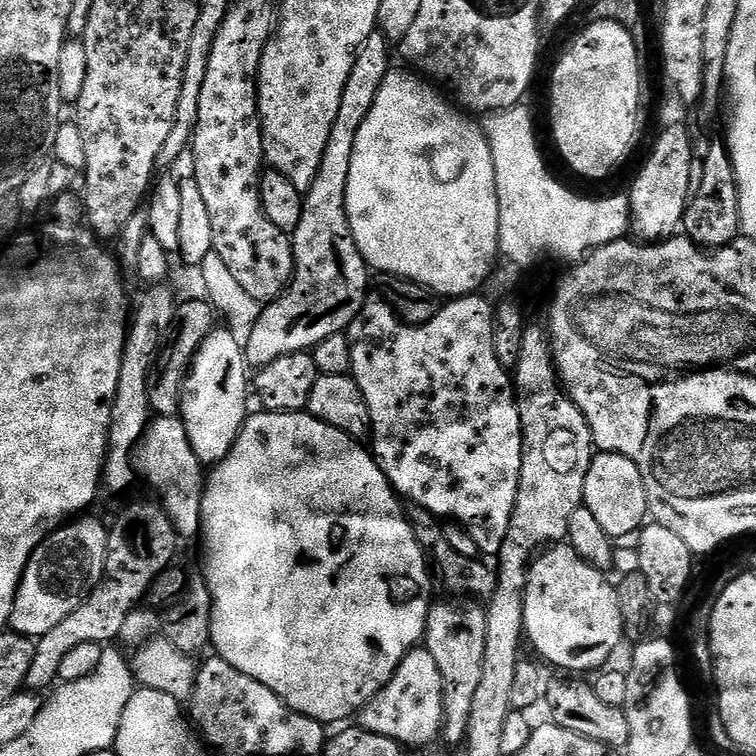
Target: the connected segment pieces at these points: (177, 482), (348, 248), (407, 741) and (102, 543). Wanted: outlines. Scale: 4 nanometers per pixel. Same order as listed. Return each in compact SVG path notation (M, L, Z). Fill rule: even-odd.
M156 416L138 445L138 460L144 463L144 472L149 482L160 491L162 507L172 519L177 533L181 537L199 537L206 472L190 446L184 421L179 416Z
M377 30L356 51L354 70L350 70L350 78L346 78L346 90L342 90L342 103L338 105L338 118L334 118L334 130L330 130L330 142L326 146L326 154L322 154L322 166L318 166L318 174L310 190L303 193L302 222L298 222L298 230L291 233L292 253L296 263L292 281L277 300L263 305L258 322L248 331L246 343L243 345L245 361L253 369L264 368L274 362L274 358L282 358L282 354L309 351L318 342L322 342L322 338L344 332L362 310L365 300L369 299L370 269L352 237L346 210L346 186L350 174L350 158L354 154L354 138L358 138L358 130L362 130L362 122L366 122L366 114L370 114L370 106L374 106L374 98L378 98L378 90L390 71L388 59L392 52L388 47L388 37Z
M417 646L405 654L402 662L396 668L396 672L390 678L390 682L386 682L386 686L382 690L378 690L378 694L374 694L374 698L370 698L368 705L360 709L358 713L359 727L363 728L365 732L382 734L405 746L428 744L435 736L437 739L443 721L444 683L442 676L438 674L438 668L434 666L434 658L430 658L427 648L423 646Z
M87 516L61 523L34 550L12 603L8 619L11 631L29 638L50 634L50 630L54 630L54 626L74 611L104 579L109 529L102 521Z

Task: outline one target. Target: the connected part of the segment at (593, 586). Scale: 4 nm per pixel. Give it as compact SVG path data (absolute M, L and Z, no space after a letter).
M571 546L549 547L547 550L541 551L539 555L533 559L528 569L528 580L524 584L524 630L527 643L530 642L536 647L537 653L535 652L535 655L547 661L553 669L565 668L565 670L568 671L565 673L568 674L588 674L584 672L590 671L589 673L591 673L593 670L603 669L605 665L611 661L608 659L611 658L612 651L619 646L620 640L623 641L625 639L622 610L620 609L620 603L618 602L618 594L616 593L614 584L611 584L604 576L607 575L599 568L591 568L589 564L587 564L587 562L571 548Z

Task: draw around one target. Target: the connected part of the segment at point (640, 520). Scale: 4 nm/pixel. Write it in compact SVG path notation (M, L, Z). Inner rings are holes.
M597 451L592 457L592 465L586 474L583 507L598 518L602 530L613 538L639 533L646 517L649 515L646 486L642 482L642 474L630 458L617 452Z

